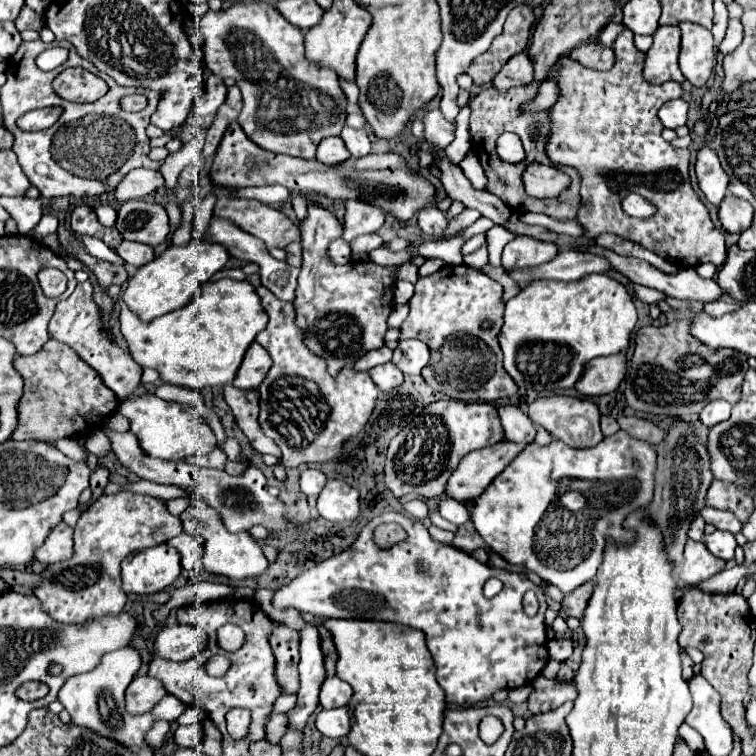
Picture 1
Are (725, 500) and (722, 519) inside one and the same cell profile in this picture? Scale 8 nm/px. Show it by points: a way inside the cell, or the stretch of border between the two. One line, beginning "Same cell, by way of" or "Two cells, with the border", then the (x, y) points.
Two cells, with the border (705, 505), (718, 510), (732, 512), (743, 525)

